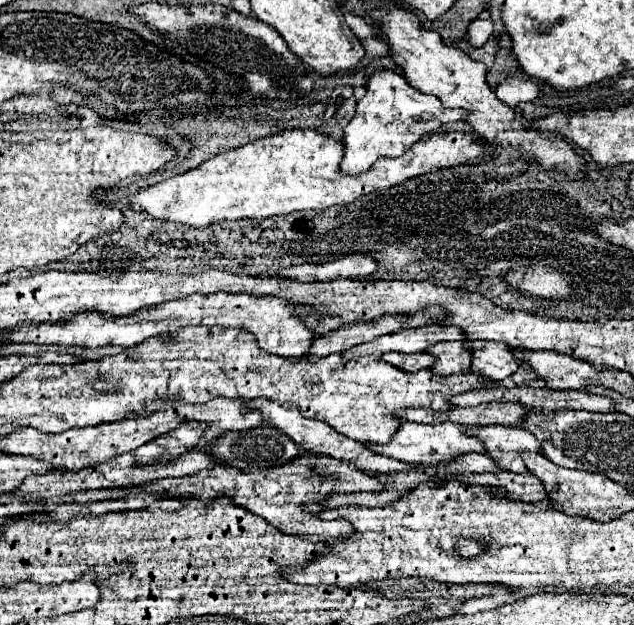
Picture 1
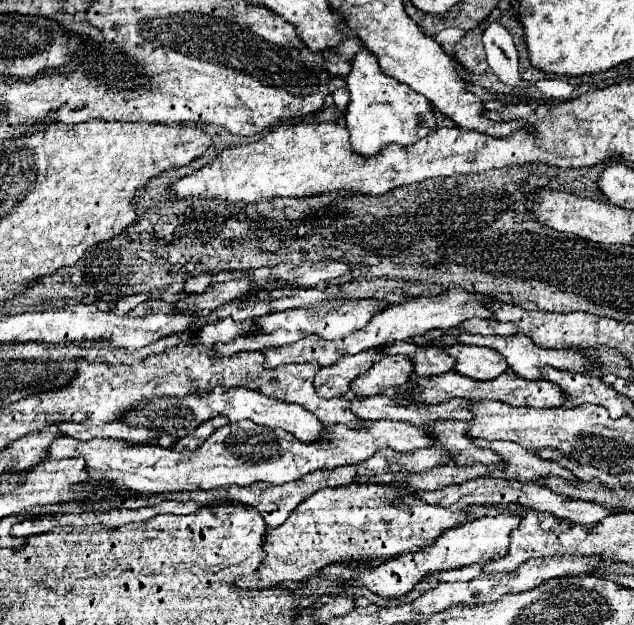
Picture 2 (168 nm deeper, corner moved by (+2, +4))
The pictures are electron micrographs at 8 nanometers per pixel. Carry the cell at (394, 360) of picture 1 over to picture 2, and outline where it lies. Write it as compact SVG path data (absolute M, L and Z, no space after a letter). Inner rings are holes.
M386 355L384 359L376 361L364 375L356 377L350 383L350 389L358 397L374 397L392 387L400 387L412 375L412 361L404 359L404 355Z

